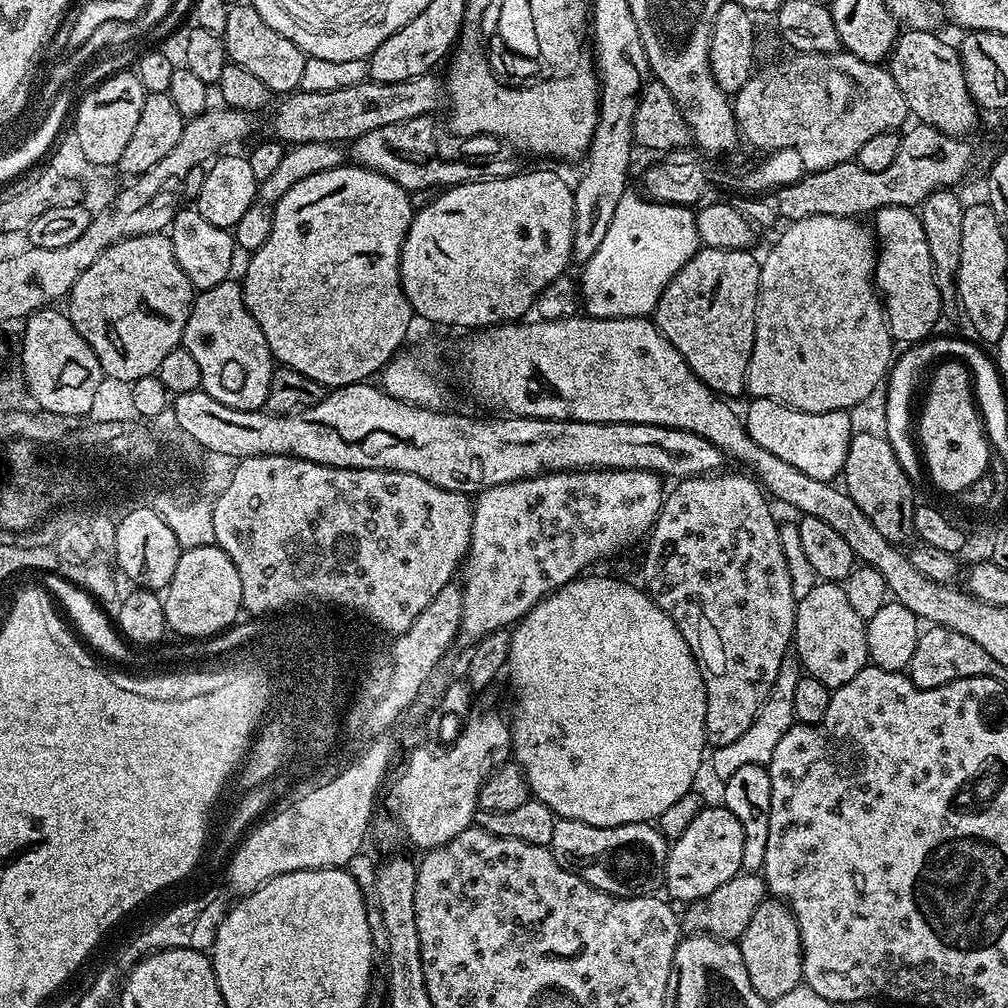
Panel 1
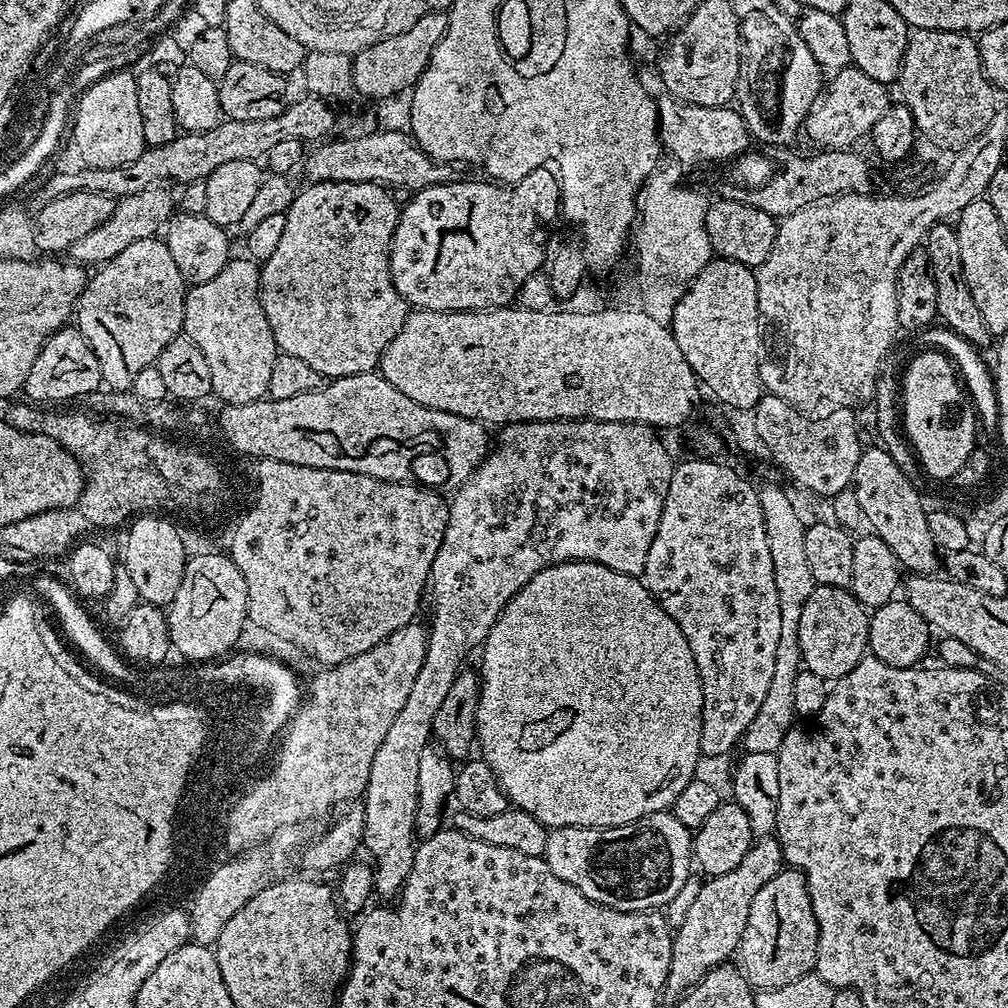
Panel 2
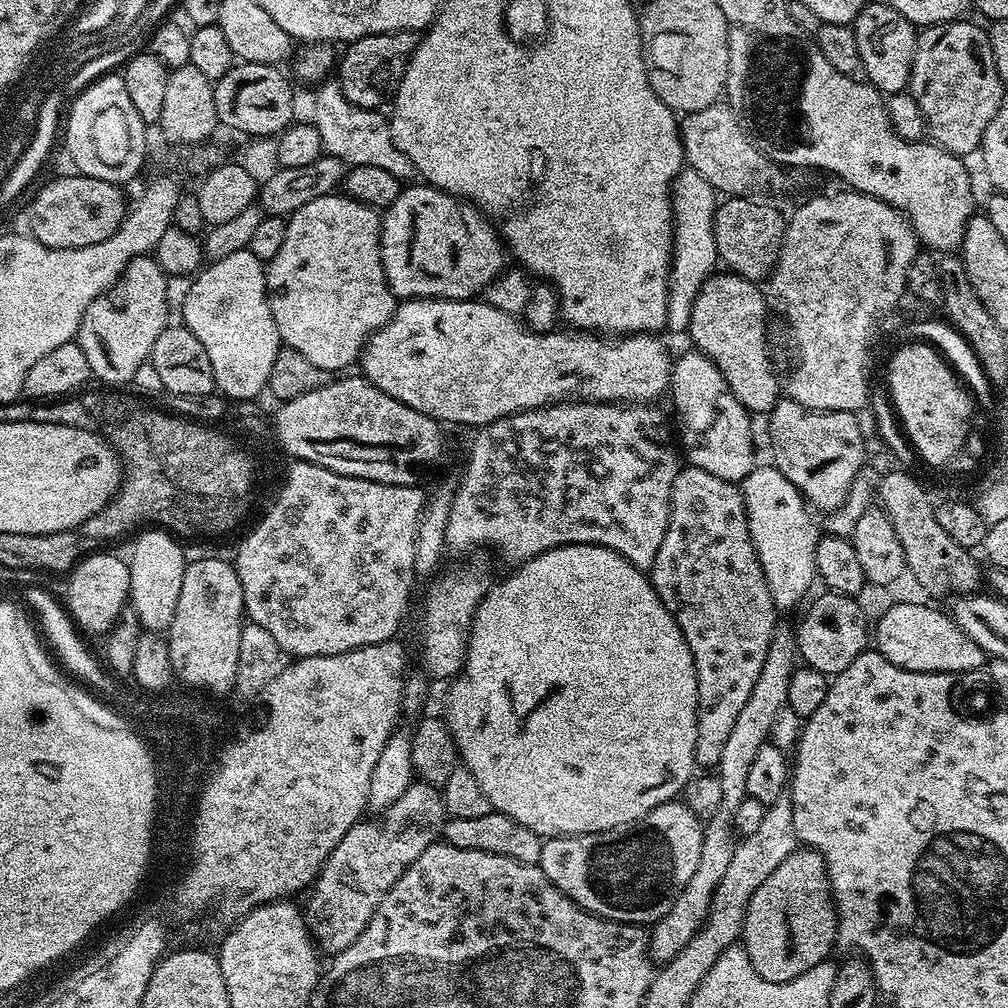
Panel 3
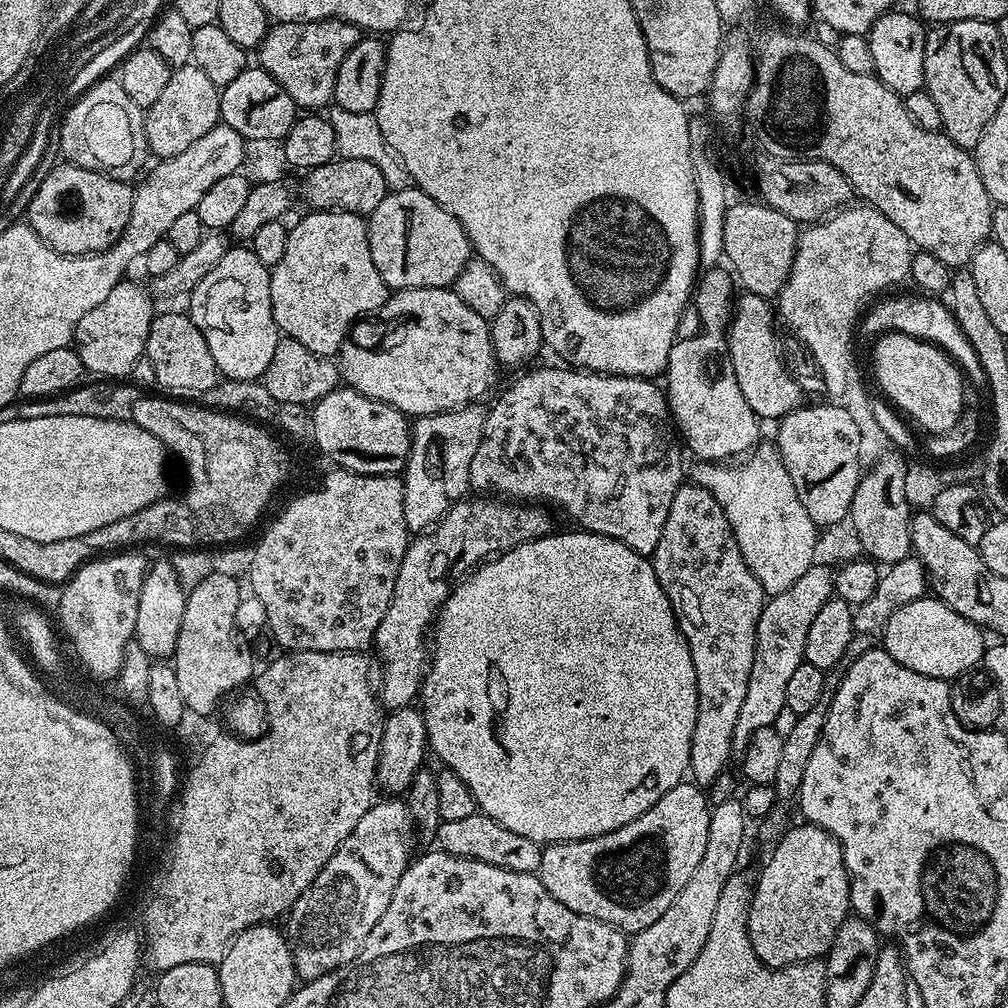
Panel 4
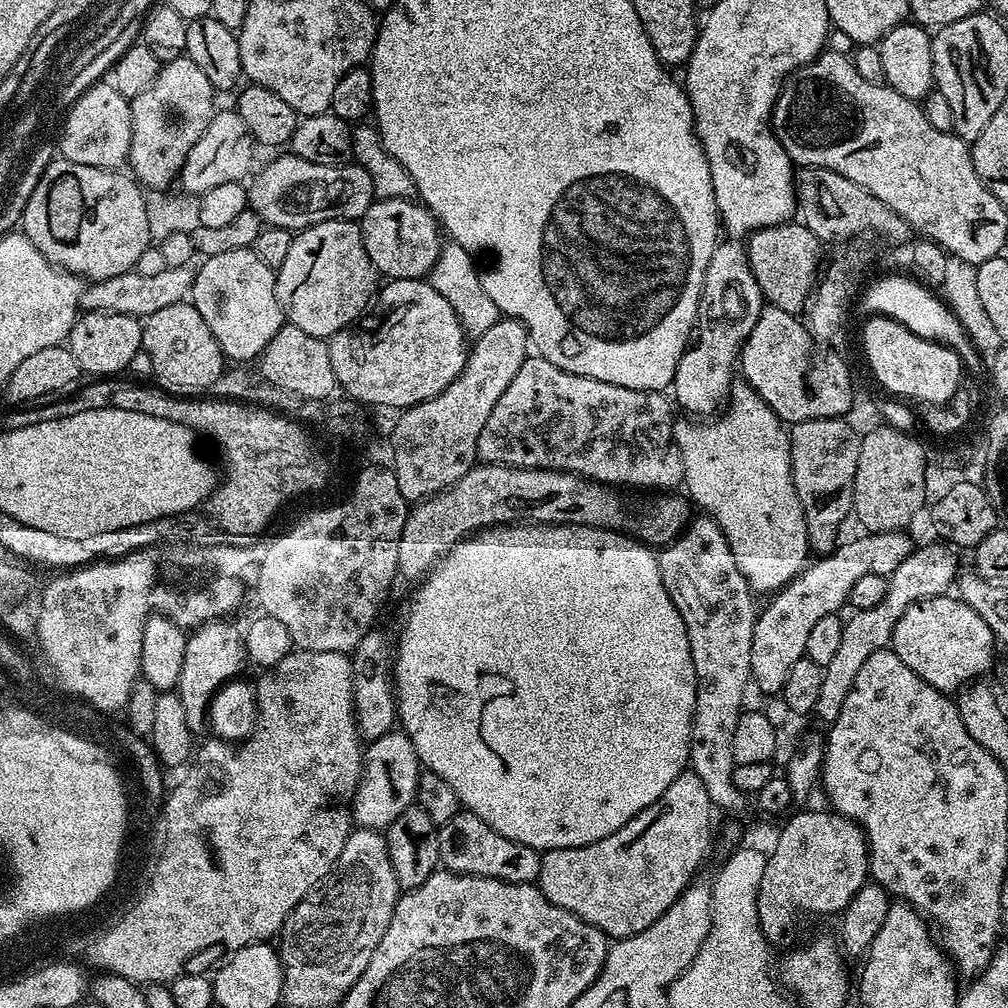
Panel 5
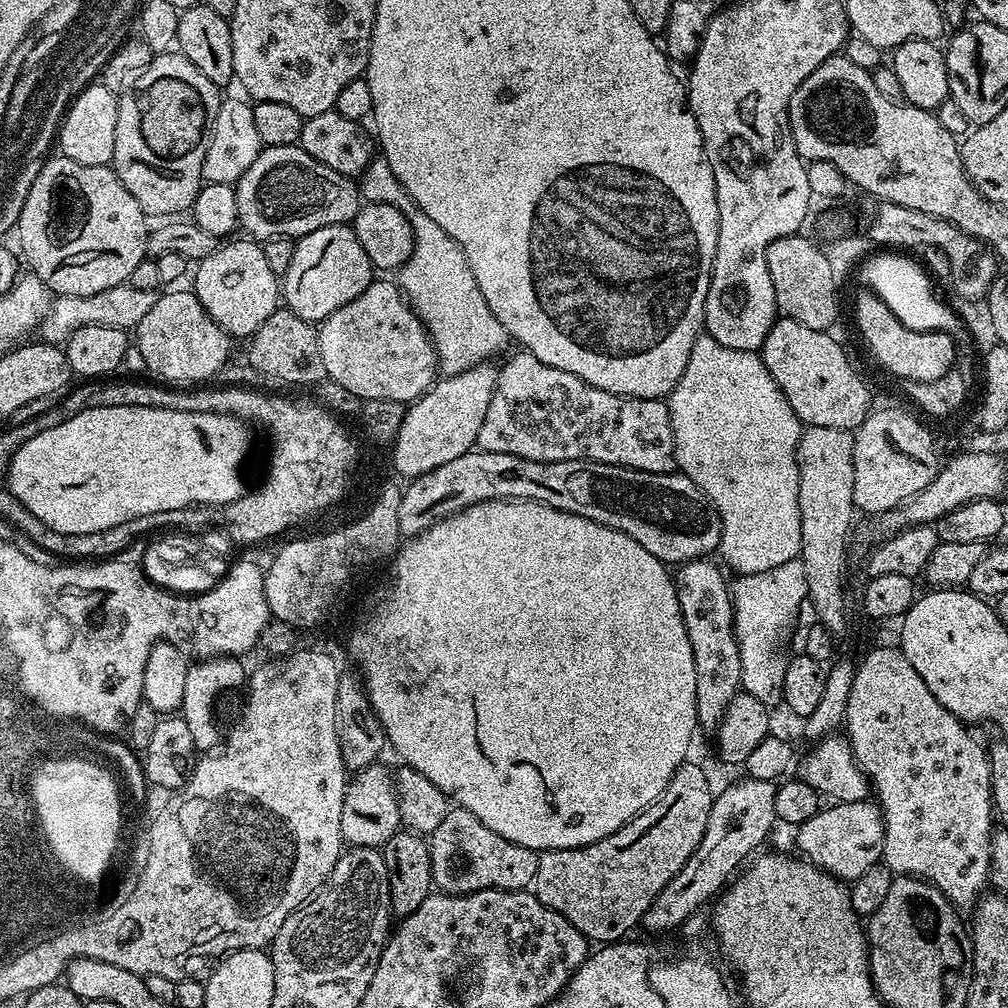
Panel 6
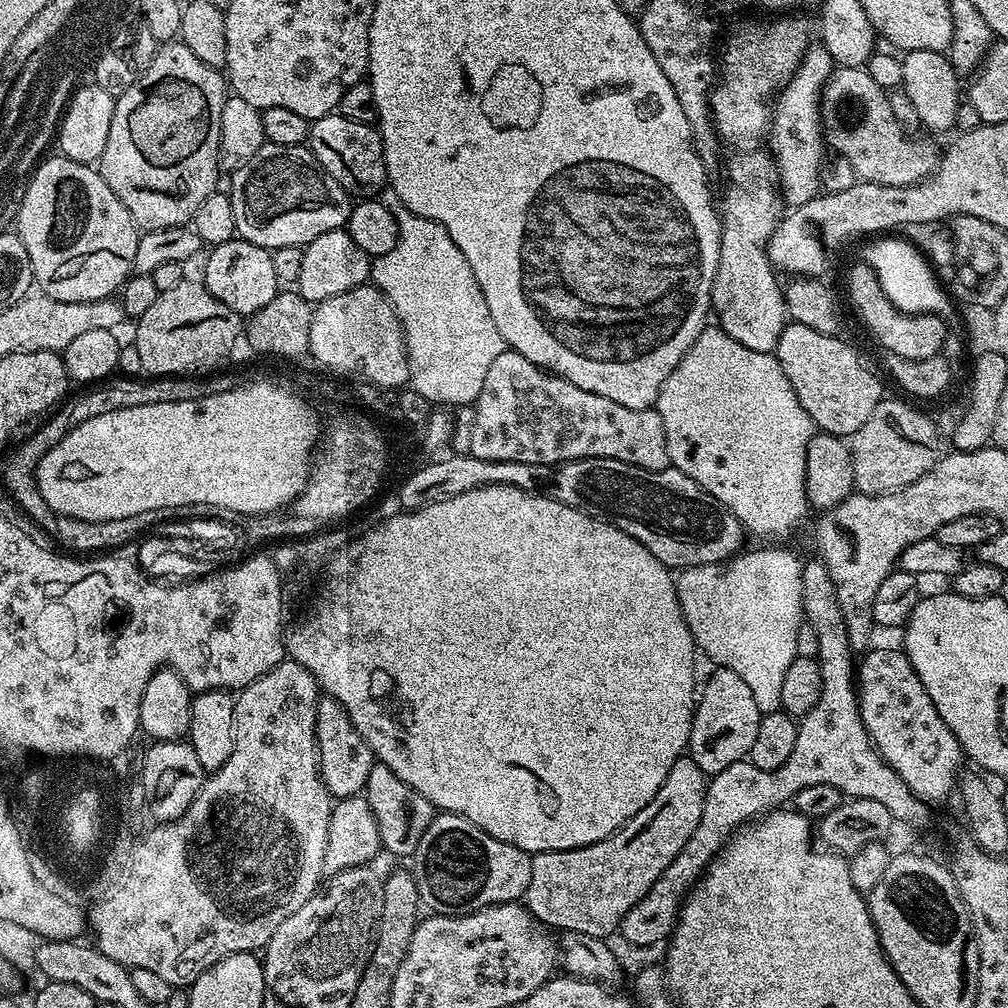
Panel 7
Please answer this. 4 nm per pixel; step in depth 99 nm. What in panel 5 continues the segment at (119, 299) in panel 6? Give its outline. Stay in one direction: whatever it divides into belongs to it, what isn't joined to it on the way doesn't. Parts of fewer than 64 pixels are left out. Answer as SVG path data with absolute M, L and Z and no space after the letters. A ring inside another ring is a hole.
M178 266L162 270L162 274L138 274L134 270L123 272L114 278L97 280L91 283L80 299L84 312L113 312L137 318L146 318L150 314L158 314L165 306L181 303L191 293L194 279L193 269L189 266Z

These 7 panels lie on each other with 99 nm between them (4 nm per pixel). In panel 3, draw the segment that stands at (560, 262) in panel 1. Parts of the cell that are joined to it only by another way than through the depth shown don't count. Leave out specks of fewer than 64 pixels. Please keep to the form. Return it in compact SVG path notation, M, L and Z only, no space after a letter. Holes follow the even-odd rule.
M423 182L417 183L417 188L405 187L394 198L394 202L389 208L383 209L380 222L380 257L384 273L388 279L388 285L392 287L392 293L401 301L405 300L471 300L479 297L485 288L490 286L492 280L498 279L500 273L505 271L504 256L506 257L506 245L496 232L492 229L492 224L487 215L481 212L475 204L468 203L467 200L457 199L449 192L443 192L437 188L431 187Z

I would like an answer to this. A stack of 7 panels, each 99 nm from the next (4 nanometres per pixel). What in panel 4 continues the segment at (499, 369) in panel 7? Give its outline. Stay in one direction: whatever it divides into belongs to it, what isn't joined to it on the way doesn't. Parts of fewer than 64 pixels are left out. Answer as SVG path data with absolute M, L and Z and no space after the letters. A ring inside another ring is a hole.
M560 366L564 368L536 368L533 372L528 372L525 376L520 376L496 401L493 402L492 408L487 409L487 416L485 418L485 429L482 430L482 440L478 443L478 450L474 453L474 460L470 464L471 487L476 490L483 490L488 494L499 494L504 498L523 498L528 502L543 502L545 505L553 506L557 504L558 507L564 508L564 512L573 520L577 529L585 532L593 532L594 534L602 534L609 536L615 540L621 540L626 546L630 546L630 550L634 550L638 554L646 557L651 557L653 550L658 546L658 542L662 542L662 530L666 526L666 518L670 514L670 502L674 502L674 494L679 490L681 484L686 480L686 468L684 472L684 460L680 457L681 445L676 445L676 438L678 440L678 429L673 421L671 410L668 408L668 398L665 395L665 389L661 387L657 381L652 378L645 378L643 376L610 376L601 374L599 372L589 372L587 370L577 370L571 366Z

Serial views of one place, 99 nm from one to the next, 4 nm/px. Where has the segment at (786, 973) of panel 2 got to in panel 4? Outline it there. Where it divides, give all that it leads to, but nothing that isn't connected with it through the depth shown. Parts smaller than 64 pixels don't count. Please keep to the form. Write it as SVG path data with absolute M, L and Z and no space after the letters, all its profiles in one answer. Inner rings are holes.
M807 822L791 828L775 841L776 849L769 854L760 877L755 877L752 904L748 908L750 946L754 946L754 954L758 954L761 962L773 970L827 957L842 922L849 919L852 907L848 871L840 843L825 828Z

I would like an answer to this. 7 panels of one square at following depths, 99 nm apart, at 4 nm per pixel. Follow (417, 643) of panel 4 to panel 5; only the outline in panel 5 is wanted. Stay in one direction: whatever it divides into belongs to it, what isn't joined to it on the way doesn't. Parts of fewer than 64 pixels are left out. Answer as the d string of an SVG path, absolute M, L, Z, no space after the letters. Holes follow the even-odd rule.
M477 463L451 487L430 496L417 503L409 511L406 526L402 526L402 542L398 542L398 572L411 582L421 579L431 569L432 565L445 556L456 545L458 540L471 537L485 528L507 526L517 522L533 524L585 524L591 528L623 529L628 524L627 531L634 534L635 539L649 545L667 546L680 537L680 533L688 527L690 504L680 494L652 494L649 500L644 500L637 506L636 512L624 512L624 500L615 487L601 484L598 480L589 480L576 472L560 472L557 468L516 468L512 464ZM379 630L367 632L350 654L352 661L352 701L356 711L356 728L365 741L382 738L397 727L396 694L392 679L394 648L388 636Z

